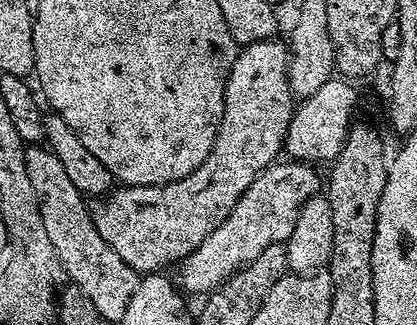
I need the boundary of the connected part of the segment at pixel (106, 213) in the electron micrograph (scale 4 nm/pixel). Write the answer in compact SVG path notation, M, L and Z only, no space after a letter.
M266 40L242 46L237 51L233 67L225 77L225 99L223 100L223 116L213 141L211 152L195 172L183 176L183 180L168 182L165 186L126 186L118 185L100 199L101 202L92 211L93 223L115 248L119 260L123 260L132 270L138 272L161 272L170 266L176 267L188 254L195 252L223 220L235 208L239 196L251 188L251 184L265 170L270 169L278 161L277 153L281 150L281 141L285 138L285 129L290 129L295 118L295 100L288 88L288 56L284 41Z

